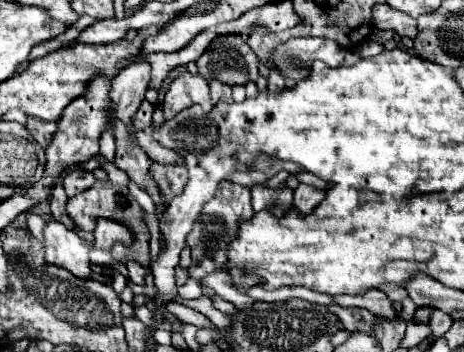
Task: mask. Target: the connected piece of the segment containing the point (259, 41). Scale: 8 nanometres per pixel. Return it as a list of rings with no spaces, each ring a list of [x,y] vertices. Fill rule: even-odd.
[[[254,25],[254,29],[250,31],[250,37],[248,37],[248,43],[252,47],[252,51],[260,57],[260,61],[266,65],[266,67],[272,67],[272,51],[286,43],[290,39],[290,31],[284,31],[284,33],[270,33],[266,27],[260,27],[260,25]]]

